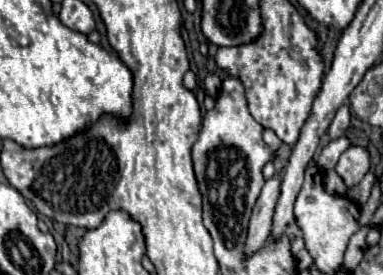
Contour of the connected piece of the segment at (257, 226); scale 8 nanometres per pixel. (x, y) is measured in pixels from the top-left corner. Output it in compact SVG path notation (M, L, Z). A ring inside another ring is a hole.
M275 175L273 179L269 179L253 207L253 215L251 215L251 221L249 221L249 233L247 233L247 241L245 241L245 255L253 255L257 253L269 233L271 233L271 217L273 217L273 207L277 203L277 195L279 195L279 175Z

